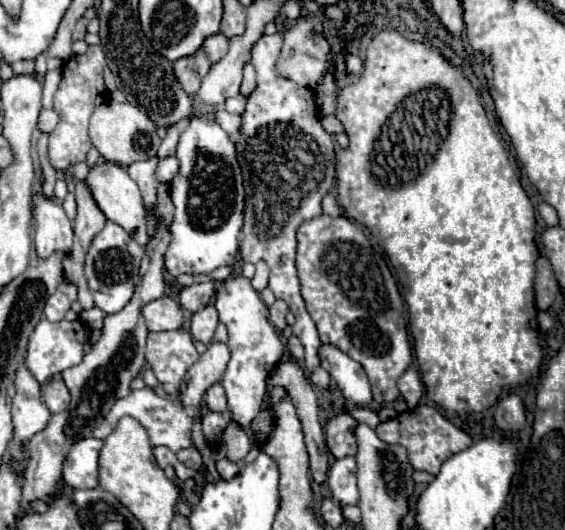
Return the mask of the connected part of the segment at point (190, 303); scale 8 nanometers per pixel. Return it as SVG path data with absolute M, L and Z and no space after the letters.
M204 281L194 283L190 287L184 287L180 291L180 305L188 311L200 311L210 303L210 297L214 295L214 283L216 281Z

